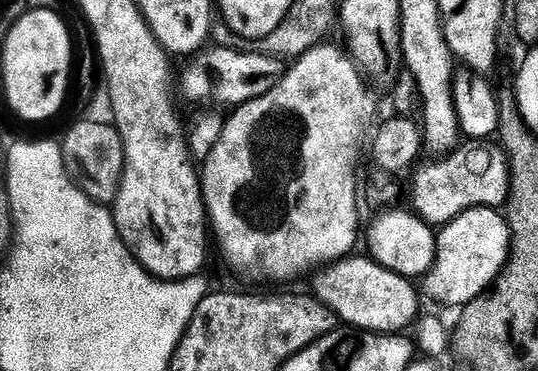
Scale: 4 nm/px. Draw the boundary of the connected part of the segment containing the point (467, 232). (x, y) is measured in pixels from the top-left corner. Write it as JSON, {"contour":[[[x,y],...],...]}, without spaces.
{"contour":[[[473,207],[441,228],[437,257],[426,276],[428,293],[448,305],[463,307],[489,290],[505,270],[512,250],[512,236],[505,216],[495,208]]]}

